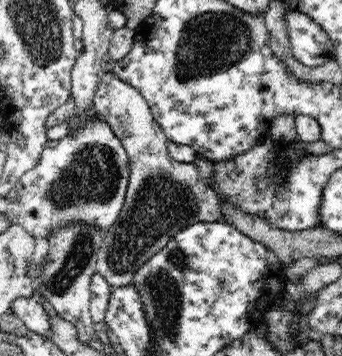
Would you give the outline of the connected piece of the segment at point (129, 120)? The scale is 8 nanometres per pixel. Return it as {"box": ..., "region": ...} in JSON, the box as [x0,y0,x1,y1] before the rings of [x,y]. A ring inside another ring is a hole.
{"box":[92,72,224,288],"region":[[[106,72],[92,101],[94,112],[121,138],[131,164],[124,207],[118,220],[102,234],[96,273],[113,288],[129,286],[142,264],[168,244],[170,237],[180,229],[197,222],[224,220],[223,202],[212,186],[200,177],[196,165],[180,163],[169,157],[166,137],[154,122],[151,108],[140,91],[120,80],[114,72]]]}

